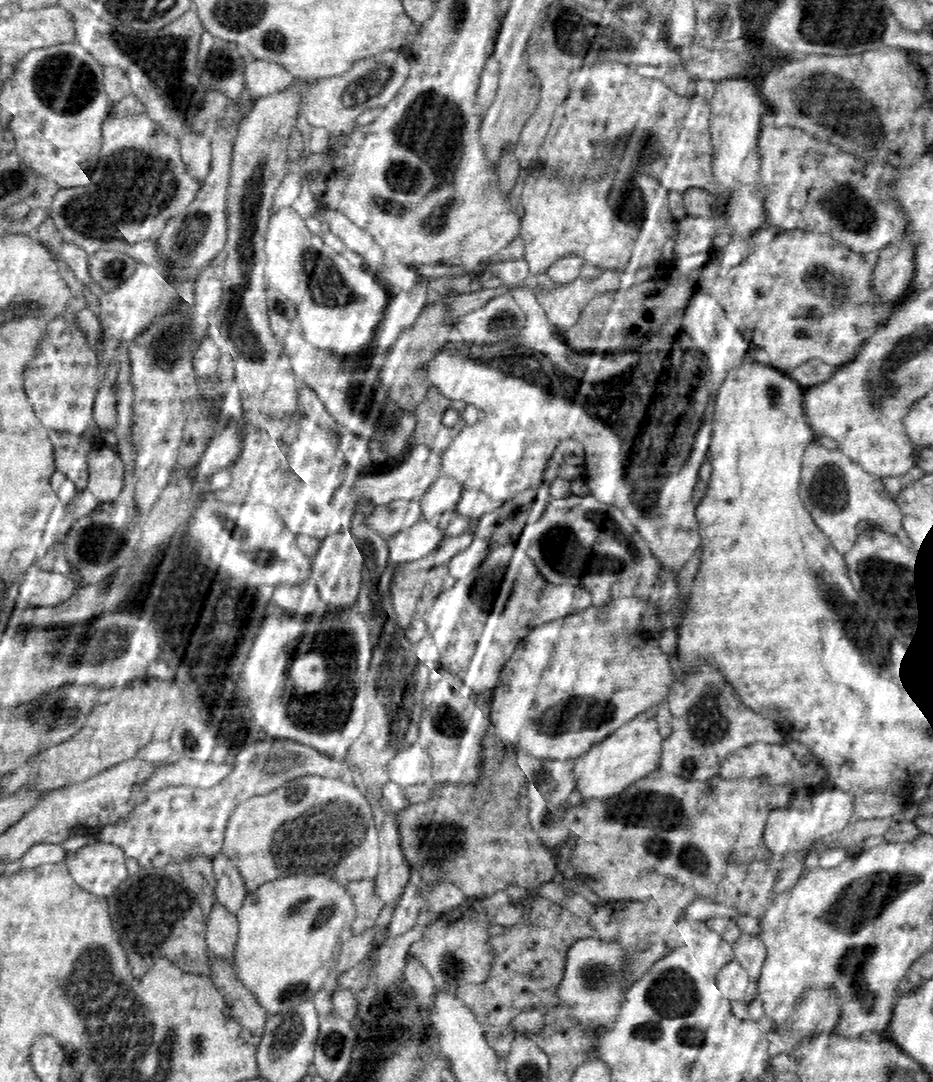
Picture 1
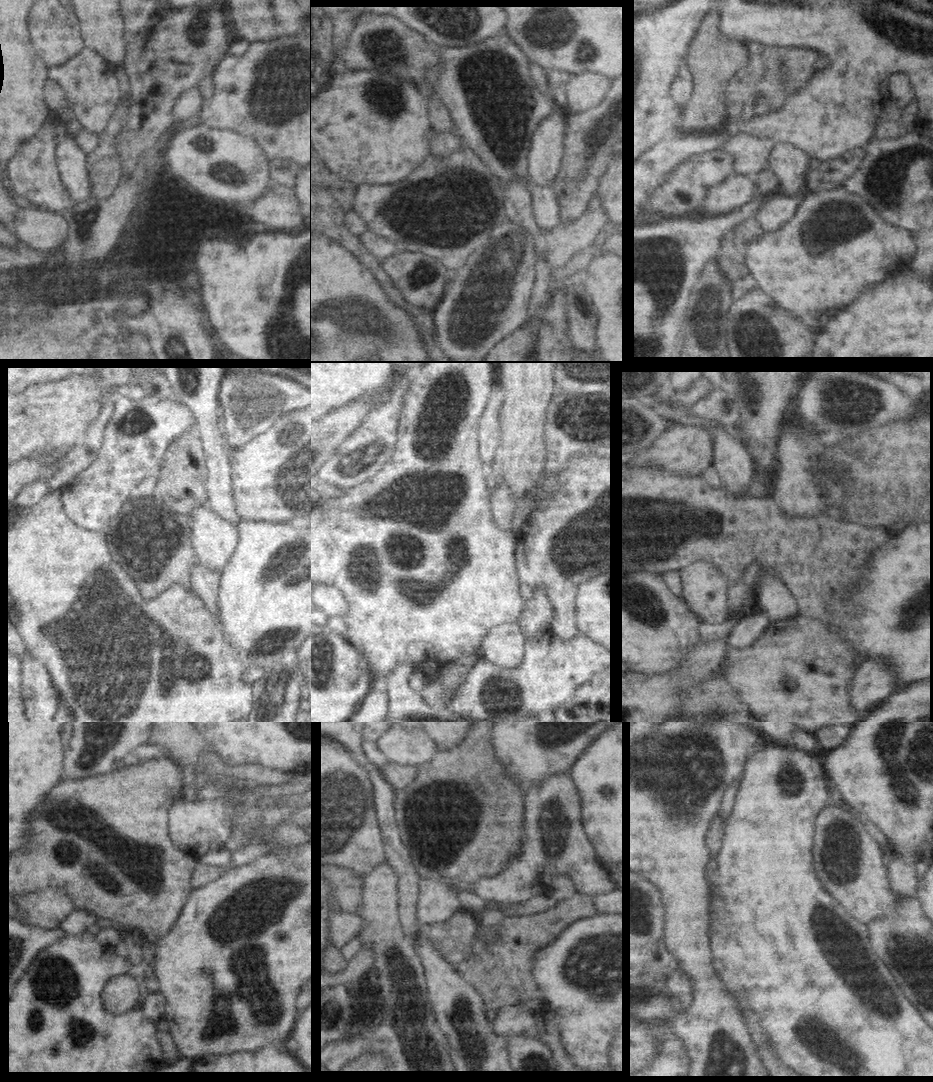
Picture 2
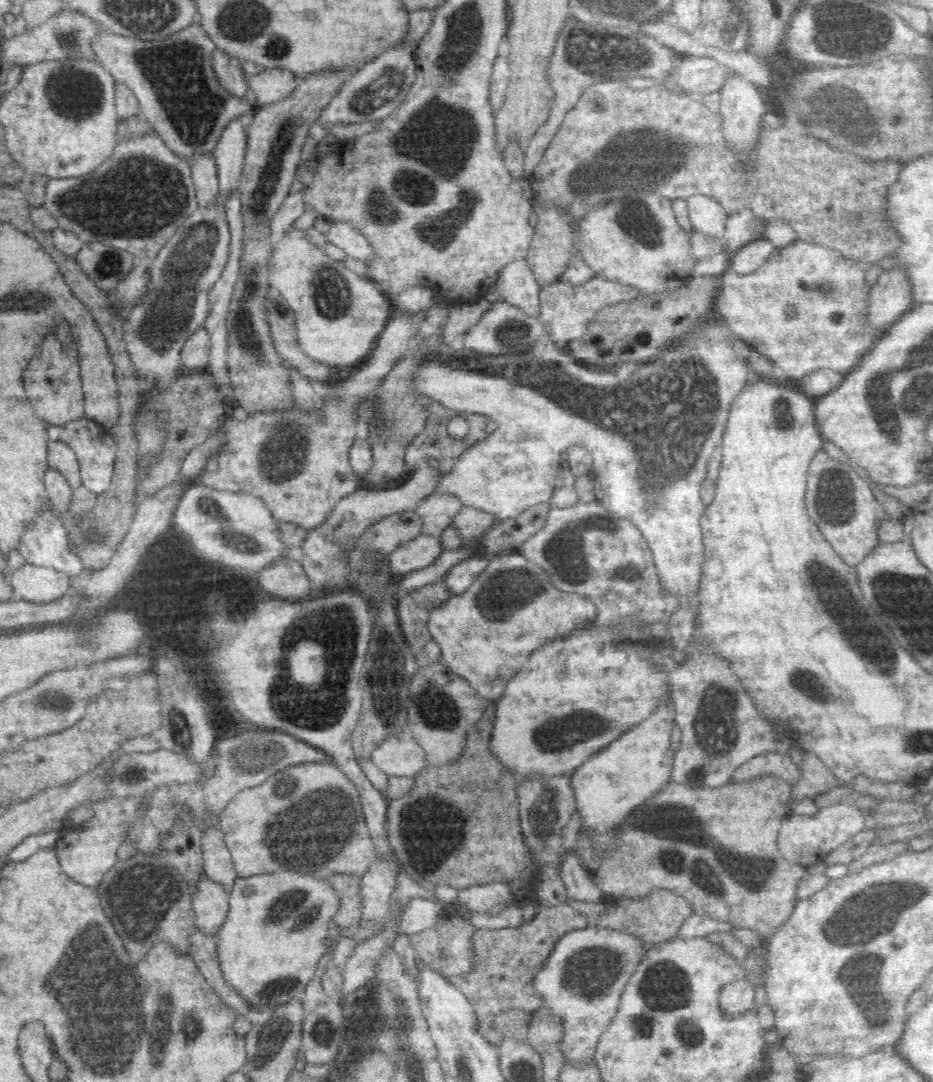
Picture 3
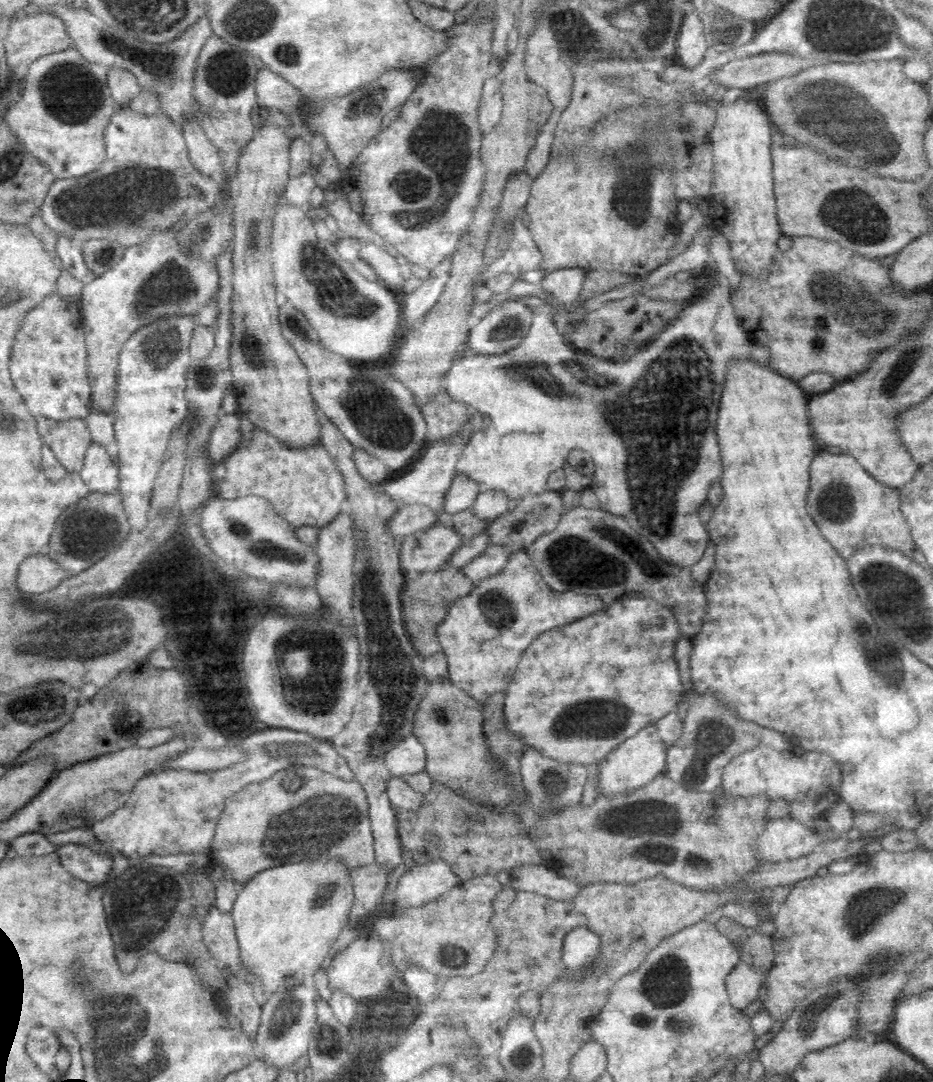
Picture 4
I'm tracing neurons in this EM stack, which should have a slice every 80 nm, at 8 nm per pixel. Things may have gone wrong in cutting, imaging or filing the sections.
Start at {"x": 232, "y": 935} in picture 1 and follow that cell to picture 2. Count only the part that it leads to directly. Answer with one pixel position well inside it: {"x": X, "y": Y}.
{"x": 213, "y": 540}

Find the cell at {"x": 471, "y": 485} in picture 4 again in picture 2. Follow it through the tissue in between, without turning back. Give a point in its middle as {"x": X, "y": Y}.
{"x": 752, "y": 155}

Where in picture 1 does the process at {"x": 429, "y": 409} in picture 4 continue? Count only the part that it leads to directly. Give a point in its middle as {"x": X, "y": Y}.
{"x": 430, "y": 432}

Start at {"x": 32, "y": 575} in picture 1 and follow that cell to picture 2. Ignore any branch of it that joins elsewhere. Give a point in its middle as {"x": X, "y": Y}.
{"x": 45, "y": 231}

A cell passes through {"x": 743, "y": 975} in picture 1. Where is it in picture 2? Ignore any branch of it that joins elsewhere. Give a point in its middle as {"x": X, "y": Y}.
{"x": 121, "y": 995}

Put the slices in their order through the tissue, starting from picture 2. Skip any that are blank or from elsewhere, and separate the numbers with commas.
2, 3, 1, 4

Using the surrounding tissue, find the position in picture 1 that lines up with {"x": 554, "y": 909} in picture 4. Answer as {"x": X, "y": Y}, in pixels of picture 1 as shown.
{"x": 562, "y": 919}

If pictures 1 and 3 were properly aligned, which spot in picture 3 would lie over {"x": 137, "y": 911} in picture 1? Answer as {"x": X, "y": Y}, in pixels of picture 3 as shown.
{"x": 129, "y": 901}

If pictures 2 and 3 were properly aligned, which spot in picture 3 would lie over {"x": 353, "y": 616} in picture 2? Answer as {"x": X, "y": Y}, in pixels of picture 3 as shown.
{"x": 366, "y": 253}

